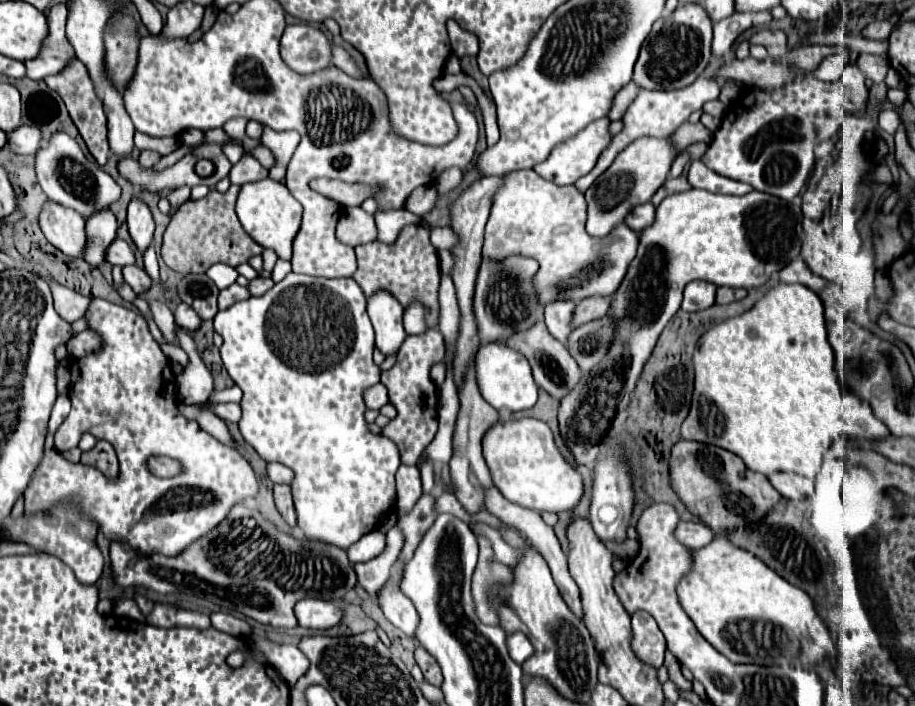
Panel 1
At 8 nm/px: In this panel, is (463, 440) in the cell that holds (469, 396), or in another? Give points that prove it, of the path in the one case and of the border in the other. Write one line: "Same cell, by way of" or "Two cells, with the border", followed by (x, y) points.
Same cell, by way of (464, 432)

